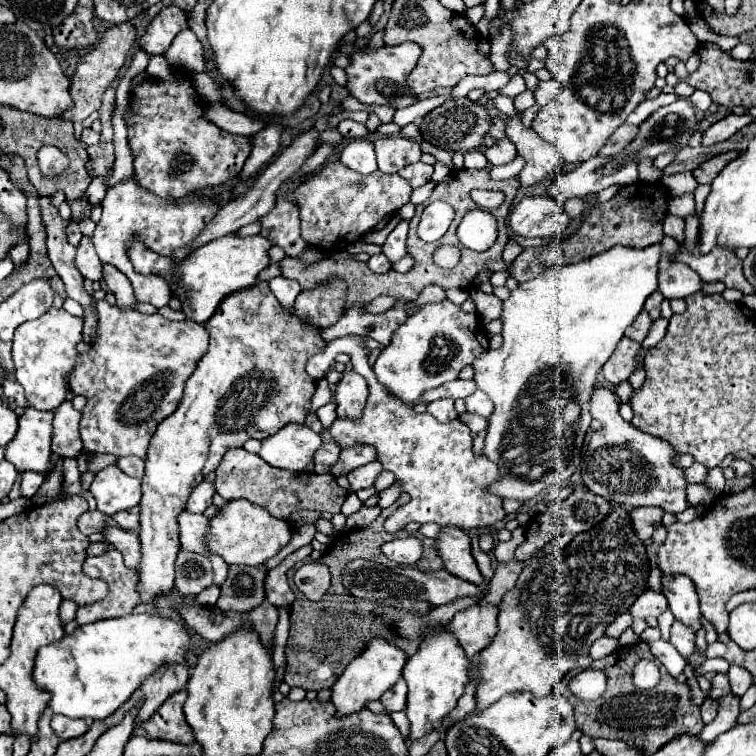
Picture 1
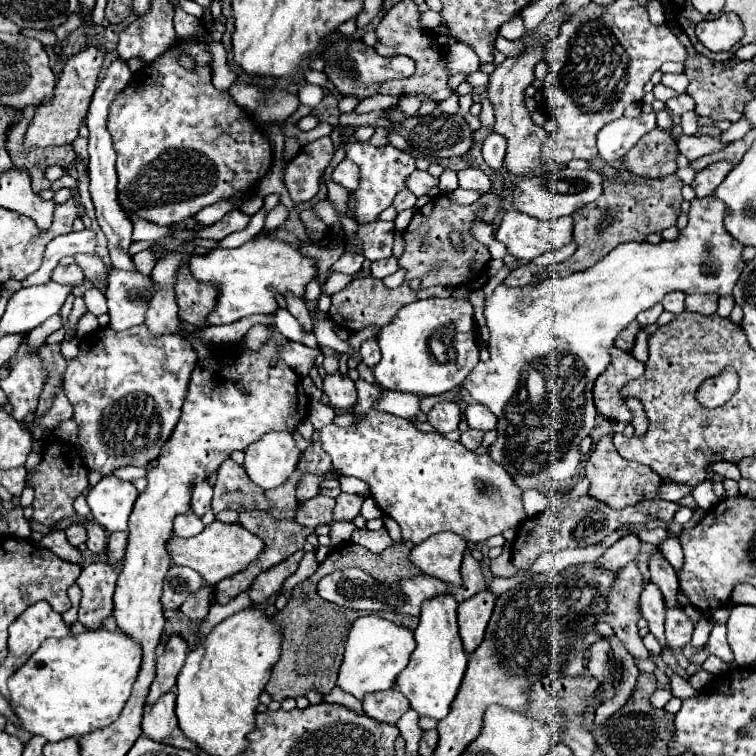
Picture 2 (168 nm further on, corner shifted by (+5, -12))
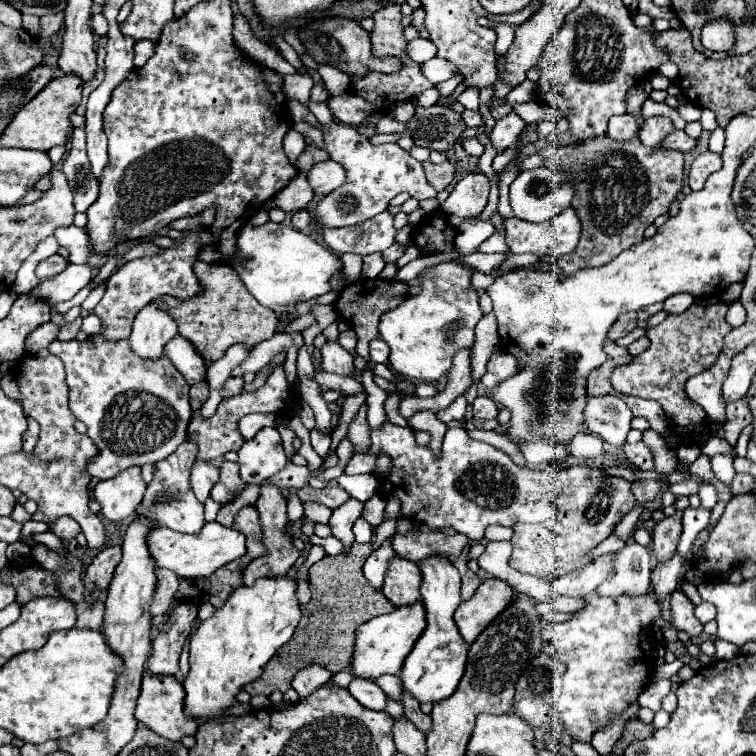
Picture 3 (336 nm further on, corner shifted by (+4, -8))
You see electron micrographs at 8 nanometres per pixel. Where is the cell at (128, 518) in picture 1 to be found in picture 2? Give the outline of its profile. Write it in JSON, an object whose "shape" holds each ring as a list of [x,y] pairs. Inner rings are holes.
{"shape":[[[115,532],[115,534],[111,534],[109,536],[109,546],[107,546],[107,564],[109,566],[113,566],[113,568],[117,568],[119,566],[119,562],[121,562],[121,558],[123,558],[123,554],[125,554],[125,544],[127,542],[127,532]]]}

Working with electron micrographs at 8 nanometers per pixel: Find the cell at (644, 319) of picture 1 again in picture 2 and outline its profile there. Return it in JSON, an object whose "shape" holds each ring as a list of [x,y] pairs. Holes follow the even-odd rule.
{"shape":[[[633,320],[617,338],[615,338],[615,346],[617,348],[621,348],[621,350],[627,350],[627,352],[631,352],[631,348],[633,348],[633,344],[635,344],[635,336],[637,336],[637,332],[639,332],[639,324]]]}

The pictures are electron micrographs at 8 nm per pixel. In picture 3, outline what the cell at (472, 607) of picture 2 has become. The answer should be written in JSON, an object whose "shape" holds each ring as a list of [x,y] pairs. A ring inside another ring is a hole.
{"shape":[[[498,578],[484,580],[476,594],[462,602],[454,614],[462,638],[472,644],[478,634],[512,602],[512,598],[514,592],[506,582]]]}

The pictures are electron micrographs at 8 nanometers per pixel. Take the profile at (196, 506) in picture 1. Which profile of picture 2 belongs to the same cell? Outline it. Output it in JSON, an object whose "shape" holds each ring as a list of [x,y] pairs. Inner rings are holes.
{"shape":[[[201,480],[193,486],[191,510],[195,512],[195,516],[201,518],[207,510],[211,510],[211,498],[213,498],[213,488],[211,488],[209,480]]]}

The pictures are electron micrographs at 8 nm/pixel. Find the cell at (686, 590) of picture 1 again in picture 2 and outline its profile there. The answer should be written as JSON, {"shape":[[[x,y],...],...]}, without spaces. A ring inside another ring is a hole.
{"shape":[[[657,548],[649,560],[649,570],[651,570],[651,582],[659,584],[667,606],[679,606],[677,604],[677,590],[679,590],[679,580],[677,574],[673,570],[673,566],[667,562],[667,558],[663,556],[663,552]]]}

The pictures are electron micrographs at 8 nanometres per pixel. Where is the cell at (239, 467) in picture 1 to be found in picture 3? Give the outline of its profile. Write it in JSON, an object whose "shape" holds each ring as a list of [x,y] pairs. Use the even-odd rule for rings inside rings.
{"shape":[[[224,460],[222,466],[220,466],[220,480],[214,484],[210,496],[214,502],[218,504],[228,504],[232,502],[248,484],[244,480],[240,480],[240,474],[238,474],[240,466],[236,462],[228,462]]]}

